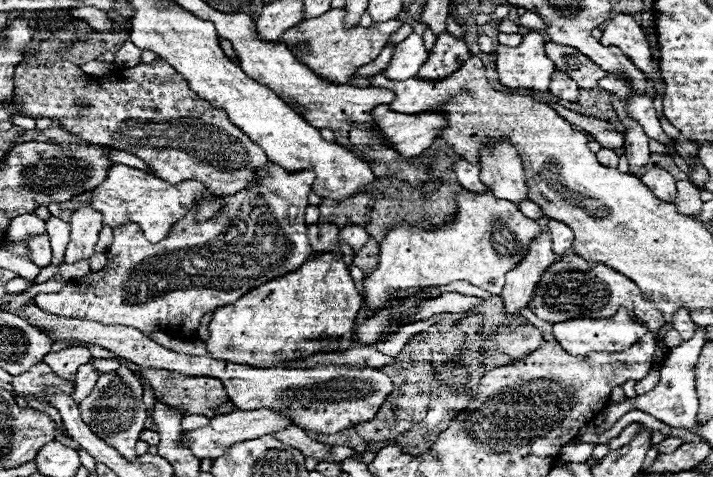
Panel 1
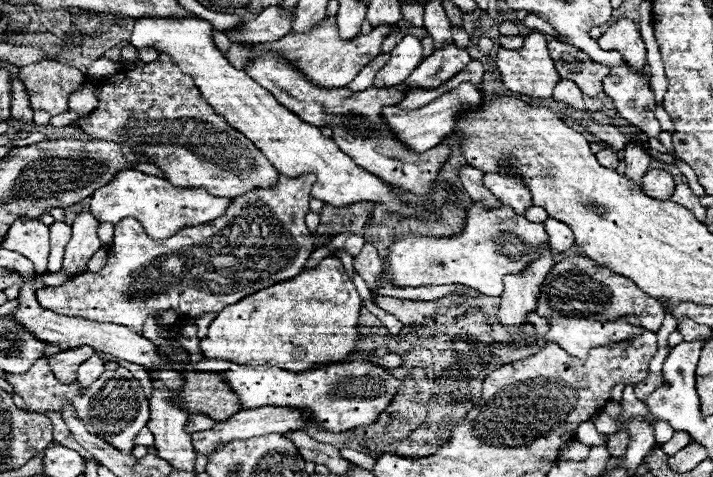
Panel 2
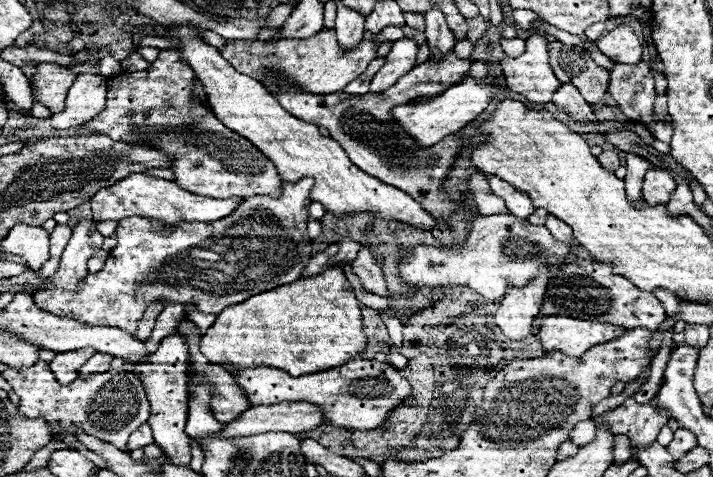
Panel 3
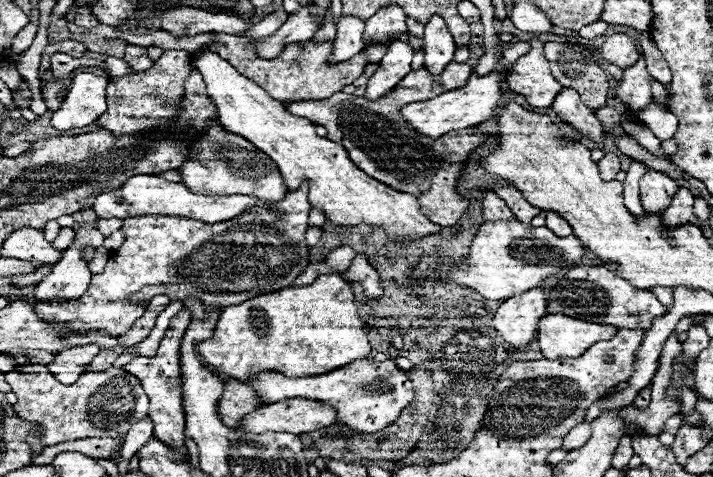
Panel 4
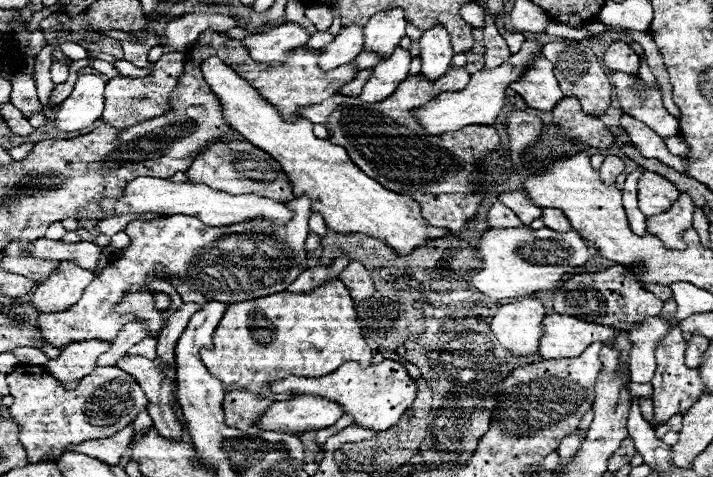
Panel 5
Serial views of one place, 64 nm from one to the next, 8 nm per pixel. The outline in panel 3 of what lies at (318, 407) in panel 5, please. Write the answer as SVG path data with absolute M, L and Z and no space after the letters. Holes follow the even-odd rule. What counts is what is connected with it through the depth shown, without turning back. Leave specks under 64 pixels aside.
M290 402L290 404L272 404L270 408L252 406L242 412L234 422L226 424L226 428L218 434L224 438L234 436L254 436L264 432L310 432L318 426L326 424L326 416L322 408L306 402Z

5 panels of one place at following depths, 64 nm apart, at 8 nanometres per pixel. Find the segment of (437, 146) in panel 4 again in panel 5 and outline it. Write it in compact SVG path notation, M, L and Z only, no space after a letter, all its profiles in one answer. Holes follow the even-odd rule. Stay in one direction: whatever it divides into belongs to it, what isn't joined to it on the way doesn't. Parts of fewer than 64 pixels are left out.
M450 68L442 80L434 82L424 76L406 78L384 102L368 104L358 98L334 94L322 104L306 106L300 112L312 124L326 126L330 130L330 142L344 146L352 162L362 172L378 180L384 188L412 196L420 202L422 216L430 220L430 224L452 232L464 232L466 222L472 220L484 204L488 186L494 184L494 178L488 176L482 160L494 152L500 152L500 136L492 126L484 124L470 124L460 132L430 136L420 126L414 110L428 104L434 96L438 96L438 92L458 92L466 88L468 82L470 74L466 68Z

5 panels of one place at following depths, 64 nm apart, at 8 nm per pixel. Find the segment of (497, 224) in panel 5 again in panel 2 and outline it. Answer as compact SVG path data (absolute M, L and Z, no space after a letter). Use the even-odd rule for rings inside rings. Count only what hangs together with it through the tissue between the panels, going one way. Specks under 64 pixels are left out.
M464 166L460 168L460 180L462 180L462 186L464 190L470 194L470 198L478 204L482 204L486 210L490 208L498 208L502 202L496 198L496 196L490 196L490 192L484 188L482 184L482 176L484 172L478 170L478 168L472 168L472 166Z

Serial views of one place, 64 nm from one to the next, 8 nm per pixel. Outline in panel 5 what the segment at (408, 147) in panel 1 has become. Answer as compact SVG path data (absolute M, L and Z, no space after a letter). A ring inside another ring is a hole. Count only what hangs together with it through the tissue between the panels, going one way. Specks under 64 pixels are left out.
M526 40L522 44L522 50L512 54L498 68L474 72L470 78L470 84L462 92L442 92L420 110L414 110L422 128L426 128L430 134L442 134L442 132L456 132L468 124L494 124L504 106L508 84L516 82L518 76L526 72L530 62L534 62L534 56L540 54L540 48L542 44L538 40Z

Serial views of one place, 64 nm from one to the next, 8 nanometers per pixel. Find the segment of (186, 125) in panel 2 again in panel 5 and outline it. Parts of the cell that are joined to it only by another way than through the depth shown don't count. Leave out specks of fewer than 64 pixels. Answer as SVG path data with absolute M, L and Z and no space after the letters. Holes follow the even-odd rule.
M168 52L162 54L158 62L154 62L154 70L146 78L112 78L106 83L104 98L105 108L102 114L102 120L114 128L128 128L134 124L140 124L146 118L156 118L168 112L168 98L182 76L186 52ZM214 142L204 152L198 154L190 170L186 172L190 182L206 184L214 190L228 194L256 194L272 200L294 200L292 184L282 170L282 166L270 158L264 150L248 144L248 142Z

